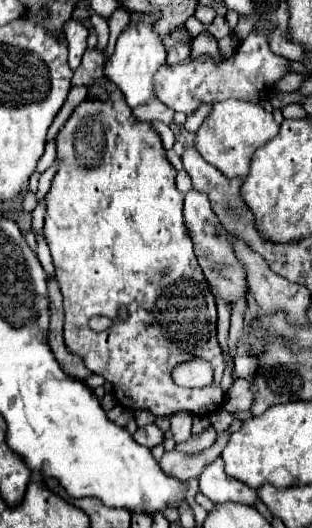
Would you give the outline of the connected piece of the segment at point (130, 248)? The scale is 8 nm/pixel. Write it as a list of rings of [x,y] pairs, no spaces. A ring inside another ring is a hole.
[[[101,79],[101,83],[107,87],[111,97],[107,101],[83,101],[73,111],[73,115],[67,119],[67,123],[61,127],[61,131],[57,133],[59,171],[57,171],[53,183],[51,183],[49,193],[47,193],[47,213],[45,213],[43,233],[45,233],[45,239],[47,239],[49,249],[51,249],[51,257],[53,257],[53,265],[55,265],[55,279],[57,279],[57,283],[61,287],[63,303],[65,303],[65,327],[63,327],[65,347],[71,353],[79,355],[89,371],[93,371],[93,373],[105,377],[107,381],[111,381],[113,389],[115,389],[117,403],[127,407],[127,409],[131,409],[131,411],[145,409],[145,411],[151,411],[155,417],[159,417],[159,415],[171,417],[173,413],[179,413],[179,411],[187,411],[191,415],[211,415],[217,409],[221,409],[221,405],[225,401],[225,395],[223,395],[223,391],[219,387],[225,363],[223,363],[223,353],[221,353],[221,347],[219,347],[219,341],[217,341],[217,309],[215,309],[215,301],[213,301],[209,283],[207,283],[207,279],[205,279],[205,275],[203,275],[203,271],[201,271],[201,267],[199,267],[199,263],[195,259],[191,237],[189,237],[189,233],[185,229],[185,221],[183,221],[183,193],[177,191],[177,187],[175,187],[175,173],[177,171],[167,161],[165,149],[161,145],[161,139],[153,131],[153,127],[149,123],[135,121],[135,117],[131,115],[131,109],[127,107],[127,103],[125,103],[125,99],[121,95],[121,91],[113,83],[107,83],[107,79]],[[121,309],[127,311],[127,319],[125,321],[117,321],[117,315],[119,315]],[[95,315],[103,315],[103,317],[113,319],[113,325],[109,329],[101,331],[101,333],[91,331],[89,319],[95,317]],[[191,359],[205,359],[205,361],[211,363],[213,373],[215,373],[213,385],[203,387],[203,389],[189,389],[189,387],[175,385],[175,381],[171,377],[173,369],[179,363],[185,363],[185,361],[191,361]]]

